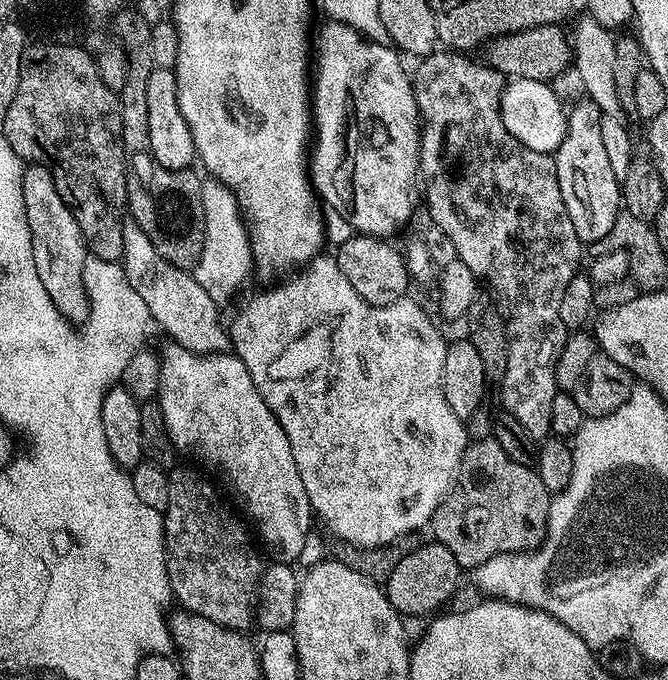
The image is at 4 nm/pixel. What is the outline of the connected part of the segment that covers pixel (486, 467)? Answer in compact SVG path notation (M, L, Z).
M473 440L462 454L451 492L431 518L430 529L435 543L446 546L461 569L474 570L498 554L539 546L548 533L552 497L535 467L514 462L496 440Z

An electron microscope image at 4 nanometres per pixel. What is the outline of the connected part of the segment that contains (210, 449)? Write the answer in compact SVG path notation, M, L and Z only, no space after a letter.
M166 344L165 348L158 352L158 399L162 418L166 418L166 430L177 453L189 452L202 463L209 464L240 495L240 500L248 511L247 519L256 523L261 538L280 555L277 557L284 562L299 561L306 534L313 527L314 513L310 498L306 494L306 486L302 486L302 474L298 474L286 430L282 430L278 418L270 410L270 406L266 406L254 382L246 382L247 374L244 368L239 367L241 361L231 351L196 353L184 349L180 344Z

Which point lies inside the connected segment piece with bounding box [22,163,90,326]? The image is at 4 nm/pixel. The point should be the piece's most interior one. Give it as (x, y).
(60, 254)

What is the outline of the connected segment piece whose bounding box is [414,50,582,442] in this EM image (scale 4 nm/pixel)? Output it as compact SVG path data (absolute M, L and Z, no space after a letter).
M437 50L419 61L414 72L414 87L416 90L416 105L420 111L420 175L422 181L422 200L428 203L428 212L431 223L437 224L447 236L450 242L454 242L456 259L466 262L470 270L476 275L477 281L483 282L490 289L493 297L498 301L498 307L504 317L504 329L508 335L508 349L510 350L510 362L506 362L506 374L498 386L503 411L514 414L519 424L530 433L530 438L538 442L549 439L552 427L550 426L551 402L554 402L556 393L556 363L558 354L562 354L562 346L566 339L566 329L559 318L562 294L574 277L581 271L580 248L582 241L574 230L574 222L570 222L570 214L566 214L566 202L562 202L562 190L558 186L558 174L556 173L556 161L547 152L530 150L519 144L506 130L506 126L500 117L500 96L504 93L505 77L493 70L487 62L475 64L471 55L461 54L456 50Z

